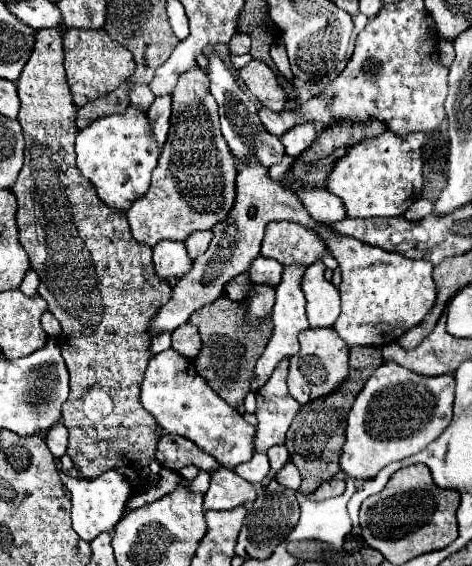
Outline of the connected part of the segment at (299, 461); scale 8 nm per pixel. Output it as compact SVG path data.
M375 346L351 348L351 374L347 382L341 388L337 388L333 394L329 394L327 398L319 398L301 406L285 440L291 462L299 468L301 478L303 478L299 486L301 494L313 494L323 482L331 480L341 470L339 458L341 458L341 448L345 444L345 426L347 426L345 418L357 398L357 392L361 392L361 386L367 382L373 370L381 364L383 364L381 348L375 348Z

